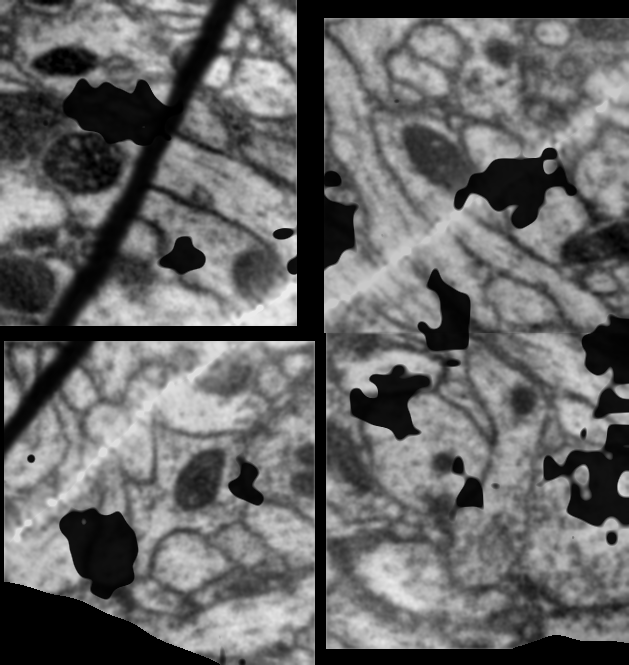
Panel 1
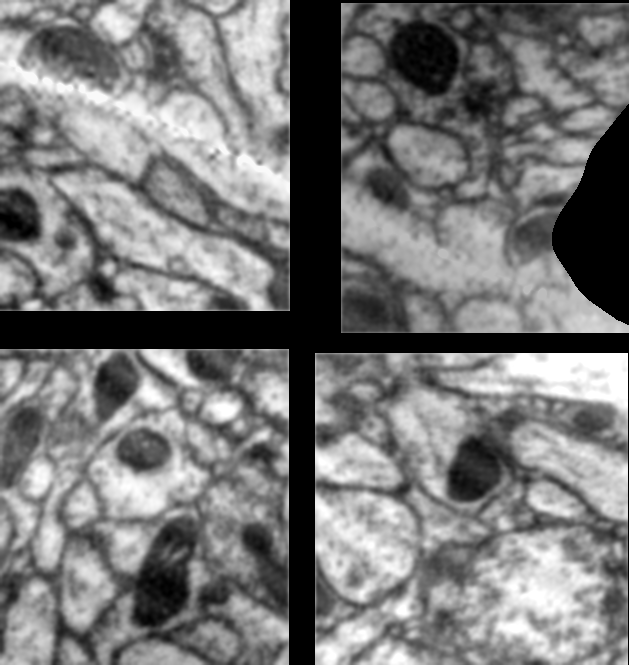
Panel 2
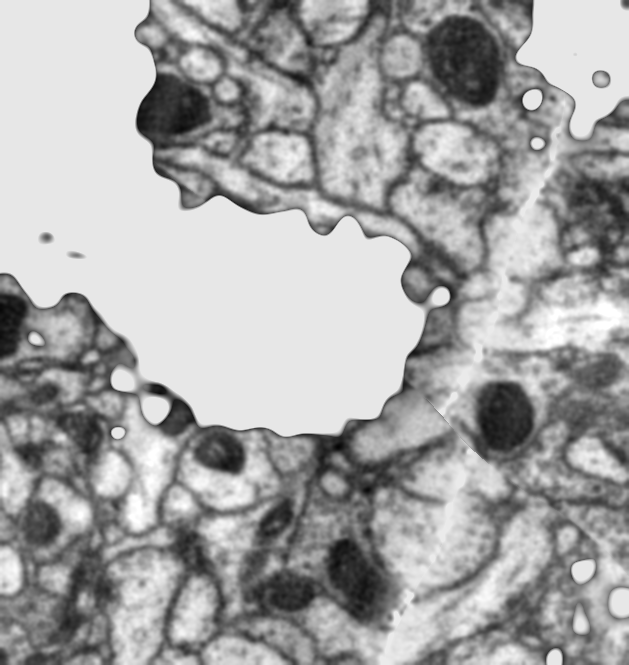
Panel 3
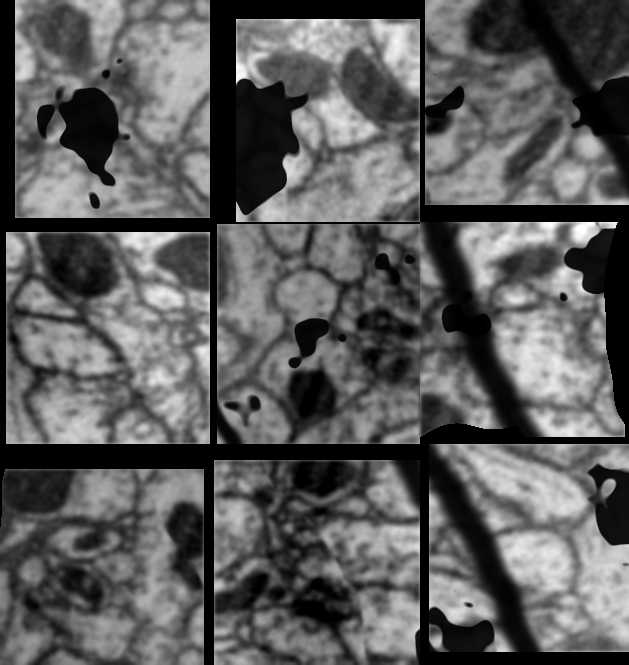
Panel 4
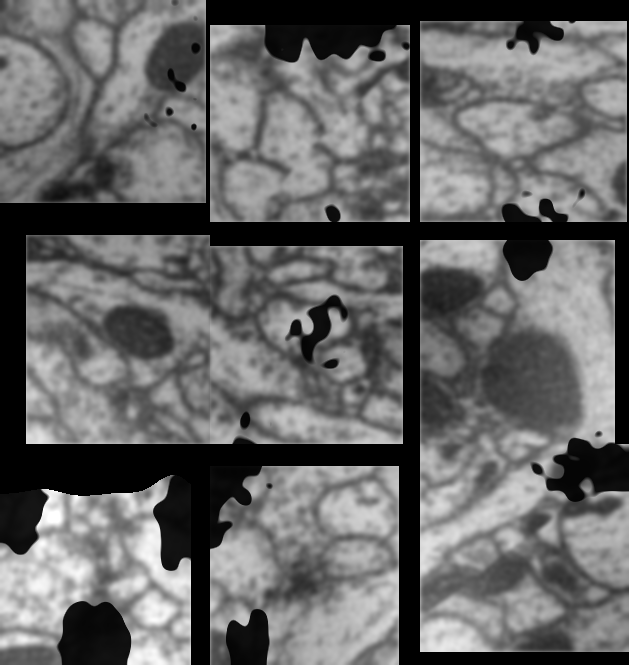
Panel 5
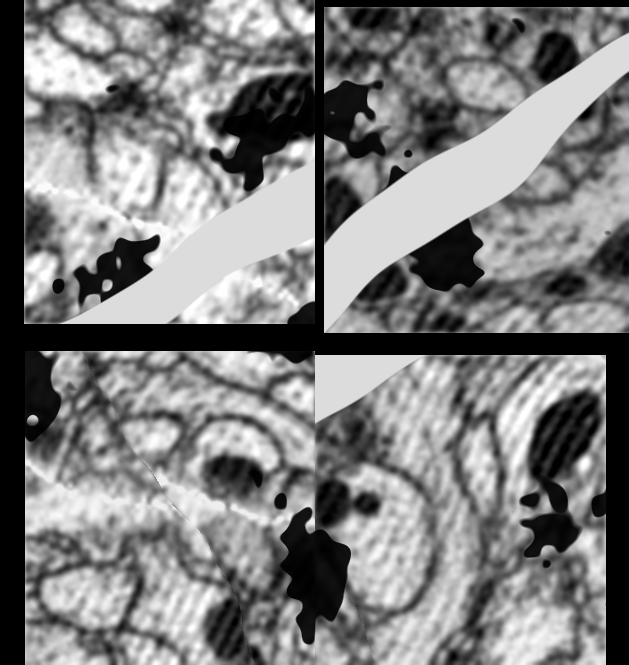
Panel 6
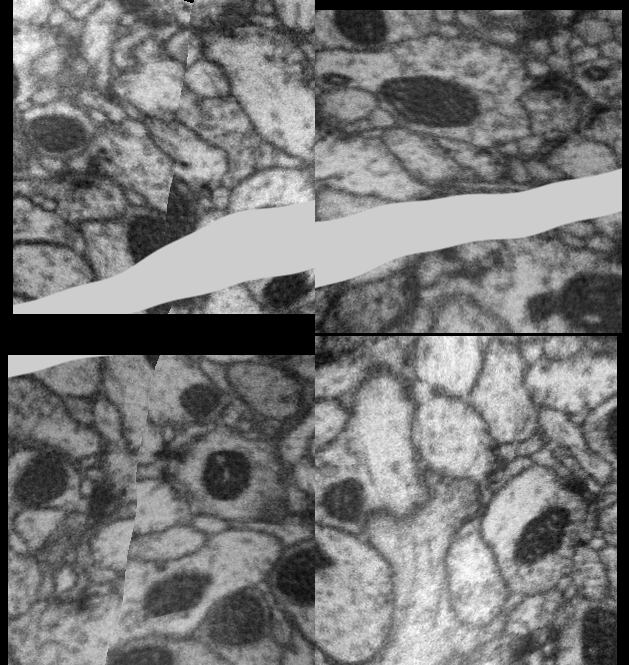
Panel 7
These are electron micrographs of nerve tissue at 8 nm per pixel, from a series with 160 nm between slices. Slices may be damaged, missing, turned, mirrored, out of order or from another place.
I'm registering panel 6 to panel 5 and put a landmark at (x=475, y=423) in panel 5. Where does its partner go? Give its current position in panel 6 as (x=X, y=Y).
(x=272, y=623)

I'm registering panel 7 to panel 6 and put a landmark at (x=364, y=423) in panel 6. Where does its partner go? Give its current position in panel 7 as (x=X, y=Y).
(x=343, y=502)

